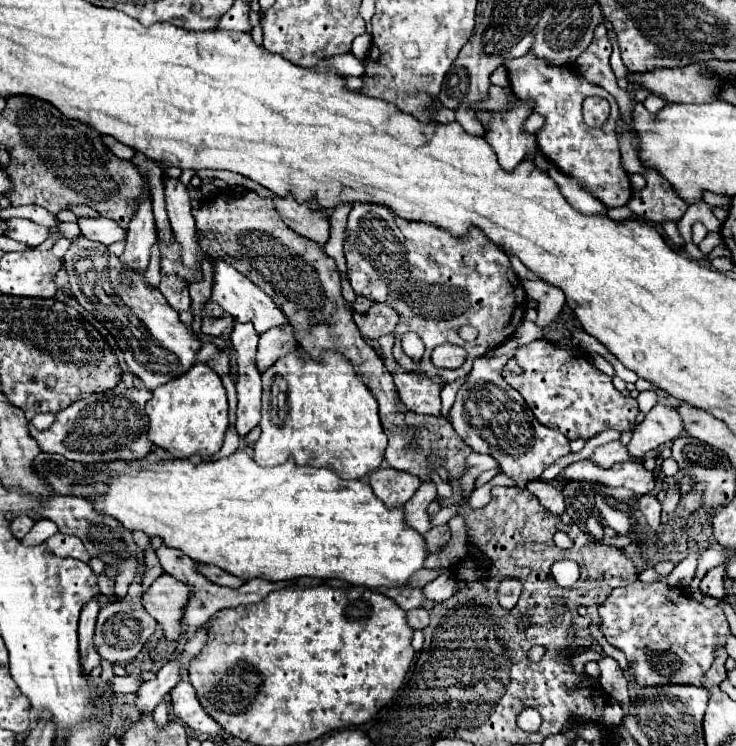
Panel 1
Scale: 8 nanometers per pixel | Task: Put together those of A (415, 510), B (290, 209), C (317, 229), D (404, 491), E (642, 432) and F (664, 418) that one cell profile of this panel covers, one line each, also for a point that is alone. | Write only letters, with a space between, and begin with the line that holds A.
A
B C
D
E F

